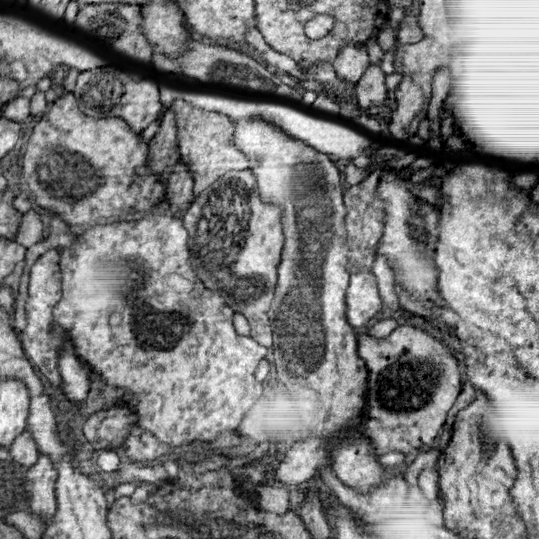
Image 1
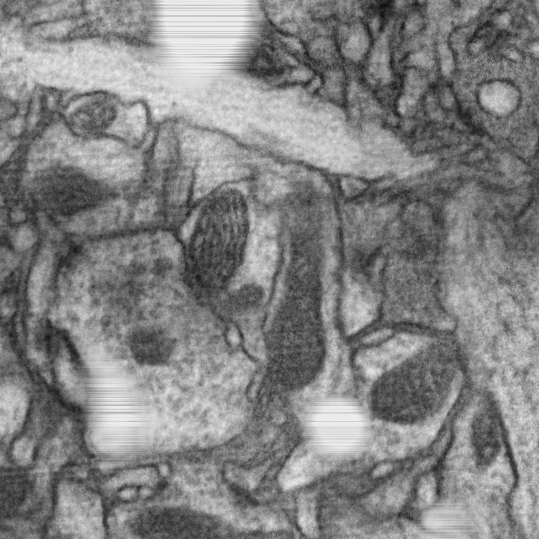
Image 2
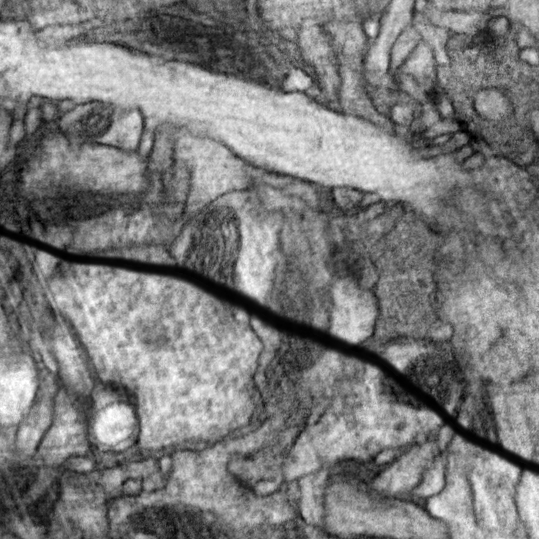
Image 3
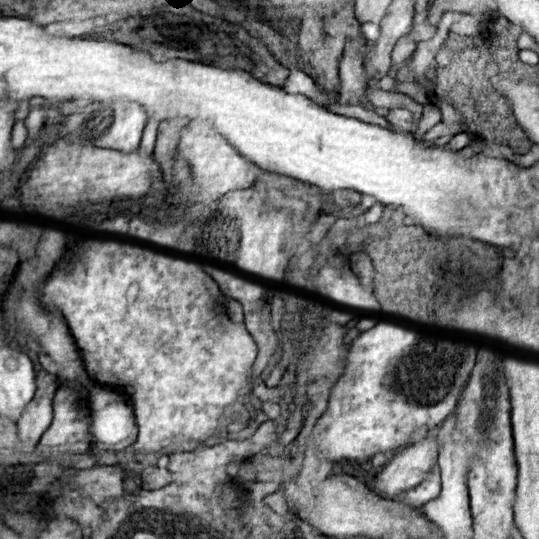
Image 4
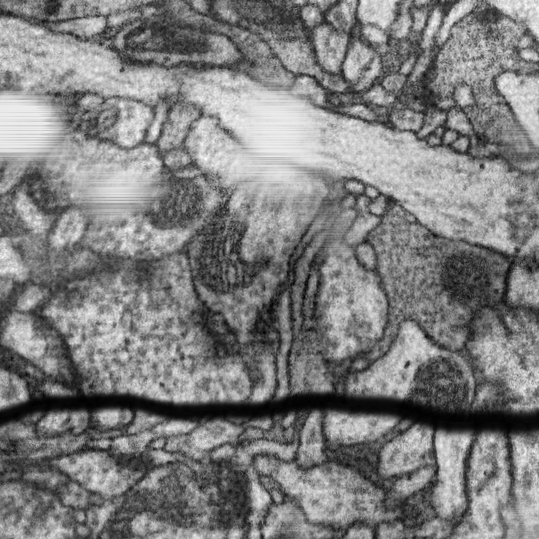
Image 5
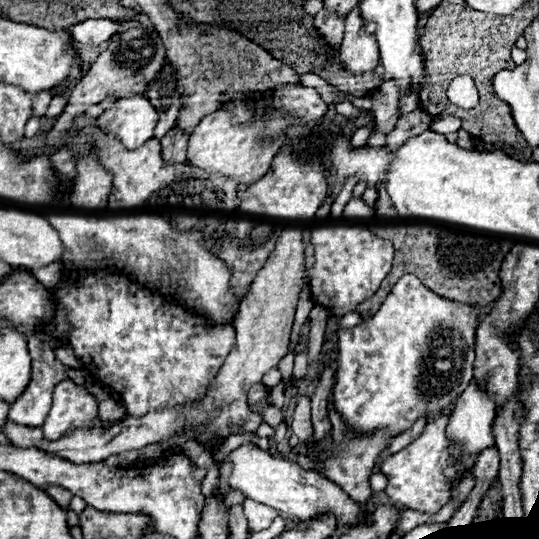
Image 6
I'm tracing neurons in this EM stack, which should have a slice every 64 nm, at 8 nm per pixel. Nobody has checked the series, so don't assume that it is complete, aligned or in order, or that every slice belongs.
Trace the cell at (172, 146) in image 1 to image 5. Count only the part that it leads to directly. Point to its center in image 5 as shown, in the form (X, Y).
(178, 126)

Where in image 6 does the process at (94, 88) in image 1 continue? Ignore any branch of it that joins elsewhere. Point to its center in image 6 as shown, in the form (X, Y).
(134, 120)

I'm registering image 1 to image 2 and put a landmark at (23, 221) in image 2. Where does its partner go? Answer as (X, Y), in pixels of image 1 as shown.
(27, 211)

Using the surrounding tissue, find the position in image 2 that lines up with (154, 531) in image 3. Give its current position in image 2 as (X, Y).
(152, 536)

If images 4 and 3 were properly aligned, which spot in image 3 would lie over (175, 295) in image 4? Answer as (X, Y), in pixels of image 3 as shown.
(178, 293)

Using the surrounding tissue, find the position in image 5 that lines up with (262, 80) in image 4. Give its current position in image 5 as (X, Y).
(264, 81)

